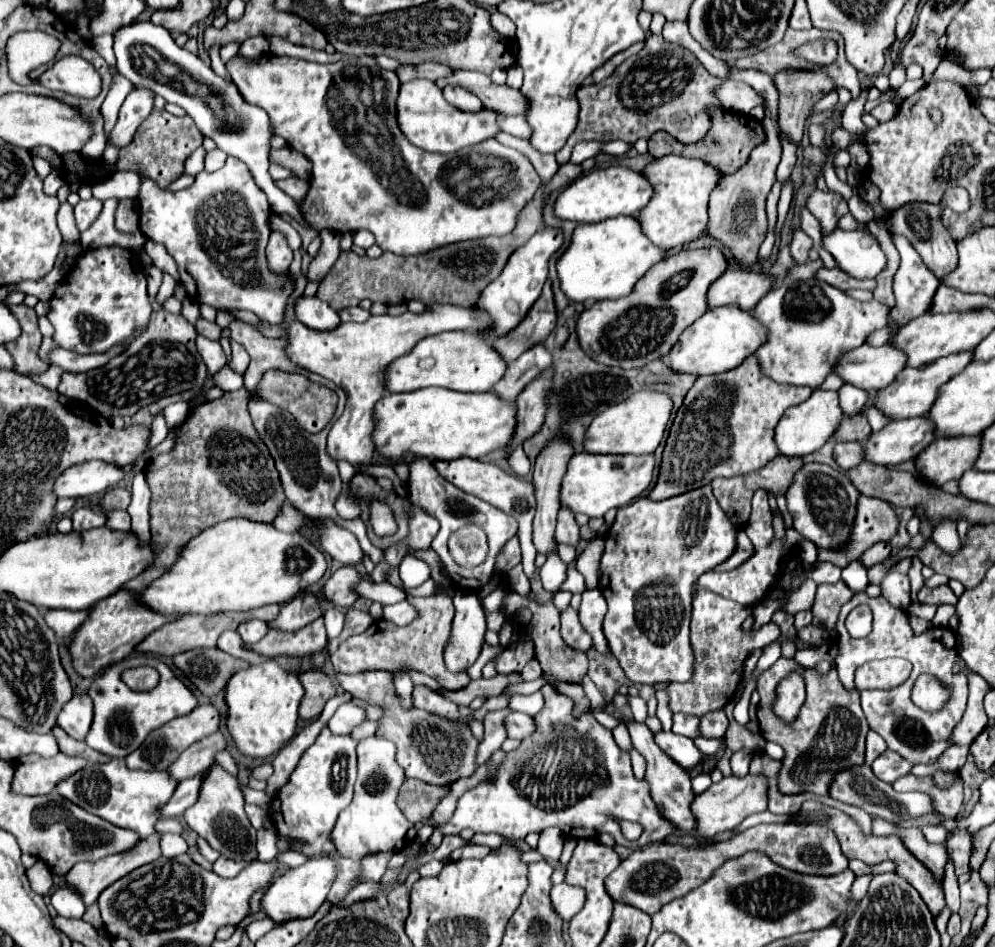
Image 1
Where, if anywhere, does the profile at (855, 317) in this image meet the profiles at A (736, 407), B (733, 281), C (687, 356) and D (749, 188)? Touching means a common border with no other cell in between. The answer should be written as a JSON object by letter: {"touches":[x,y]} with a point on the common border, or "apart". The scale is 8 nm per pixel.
{"A":{"touches":[776,380]},"B":{"touches":[761,298]},"C":{"touches":[764,326]},"D":"apart"}

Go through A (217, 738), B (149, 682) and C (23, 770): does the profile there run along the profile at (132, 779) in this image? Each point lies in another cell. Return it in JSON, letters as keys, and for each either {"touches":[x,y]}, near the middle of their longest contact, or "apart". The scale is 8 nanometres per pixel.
{"A":{"touches":[172,775]},"B":"apart","C":{"touches":[71,774]}}

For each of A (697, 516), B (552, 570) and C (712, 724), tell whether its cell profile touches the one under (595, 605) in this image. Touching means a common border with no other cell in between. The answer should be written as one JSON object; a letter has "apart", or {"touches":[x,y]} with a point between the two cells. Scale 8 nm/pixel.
{"A":{"touches":[603,620]},"B":"apart","C":"apart"}

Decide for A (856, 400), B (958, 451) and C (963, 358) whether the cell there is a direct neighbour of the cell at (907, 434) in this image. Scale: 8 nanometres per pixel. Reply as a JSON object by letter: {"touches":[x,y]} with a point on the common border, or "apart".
{"A":"apart","B":{"touches":[926,448]},"C":{"touches":[910,417]}}

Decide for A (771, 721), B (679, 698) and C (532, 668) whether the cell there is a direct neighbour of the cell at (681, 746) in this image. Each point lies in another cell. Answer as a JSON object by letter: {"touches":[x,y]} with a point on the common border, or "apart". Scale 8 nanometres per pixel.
{"A":"apart","B":"apart","C":"apart"}

